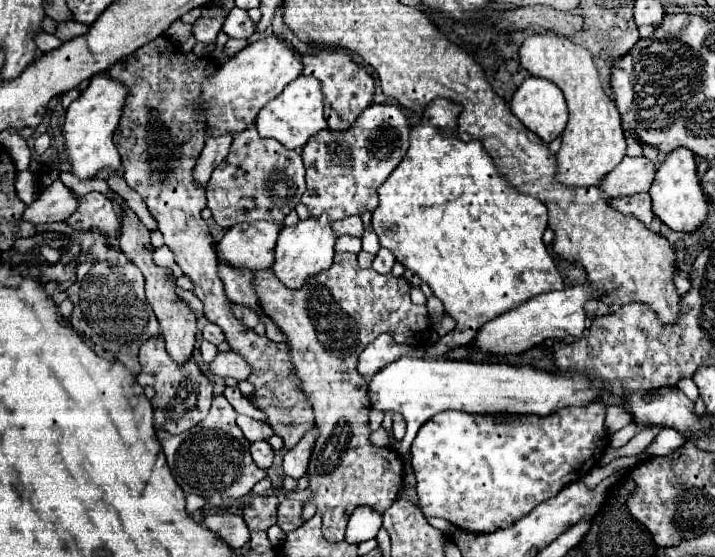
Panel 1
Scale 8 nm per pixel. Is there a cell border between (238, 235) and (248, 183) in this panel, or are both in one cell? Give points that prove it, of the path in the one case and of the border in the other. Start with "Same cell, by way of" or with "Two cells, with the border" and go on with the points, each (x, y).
Two cells, with the border (225, 230), (232, 228), (233, 226), (235, 226), (235, 224), (254, 222), (255, 220), (272, 220), (273, 222), (283, 224)

